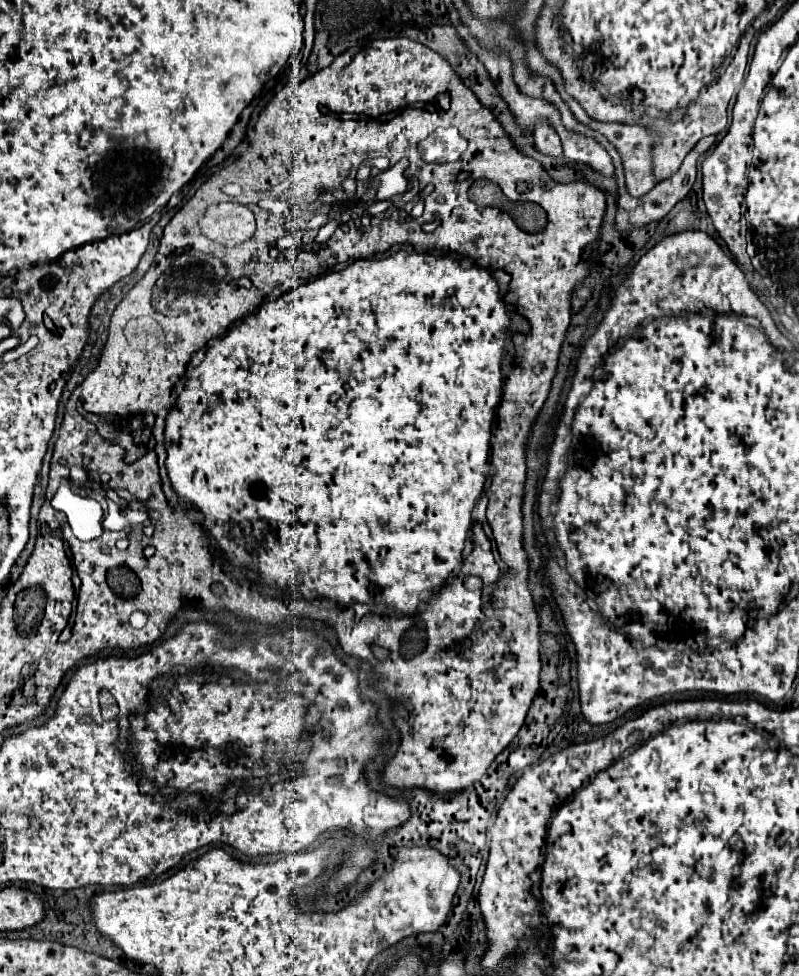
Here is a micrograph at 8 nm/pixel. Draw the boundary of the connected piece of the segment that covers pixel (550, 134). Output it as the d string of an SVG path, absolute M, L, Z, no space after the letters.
M542 124L542 126L536 128L536 132L534 132L534 146L536 146L536 150L542 152L542 154L548 154L548 156L554 156L554 158L560 158L560 156L562 156L560 138L558 138L558 134L556 134L550 126L546 126L546 124Z

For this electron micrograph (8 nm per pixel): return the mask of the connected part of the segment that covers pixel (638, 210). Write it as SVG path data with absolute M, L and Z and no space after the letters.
M714 136L702 138L702 140L688 152L688 156L684 158L680 170L678 170L670 180L656 184L656 186L654 186L646 196L642 196L642 198L632 198L632 196L628 196L628 192L626 192L626 188L624 188L624 174L622 174L620 170L614 170L614 178L616 178L616 182L618 182L616 230L620 230L620 232L630 232L630 230L642 228L642 226L646 226L646 224L650 224L650 222L662 220L662 218L674 208L674 204L680 202L680 200L690 192L690 188L692 188L692 184L694 184L694 180L696 180L696 162L698 162L698 158L714 144L714 140L716 140Z

